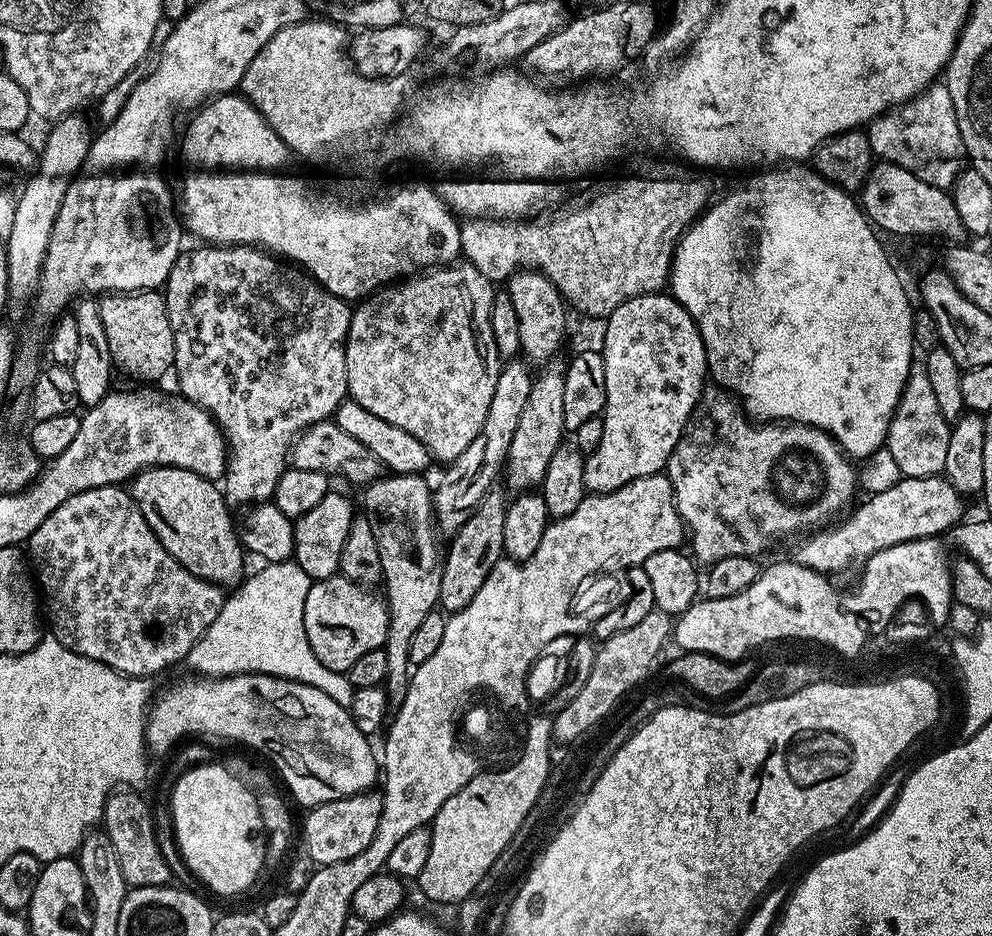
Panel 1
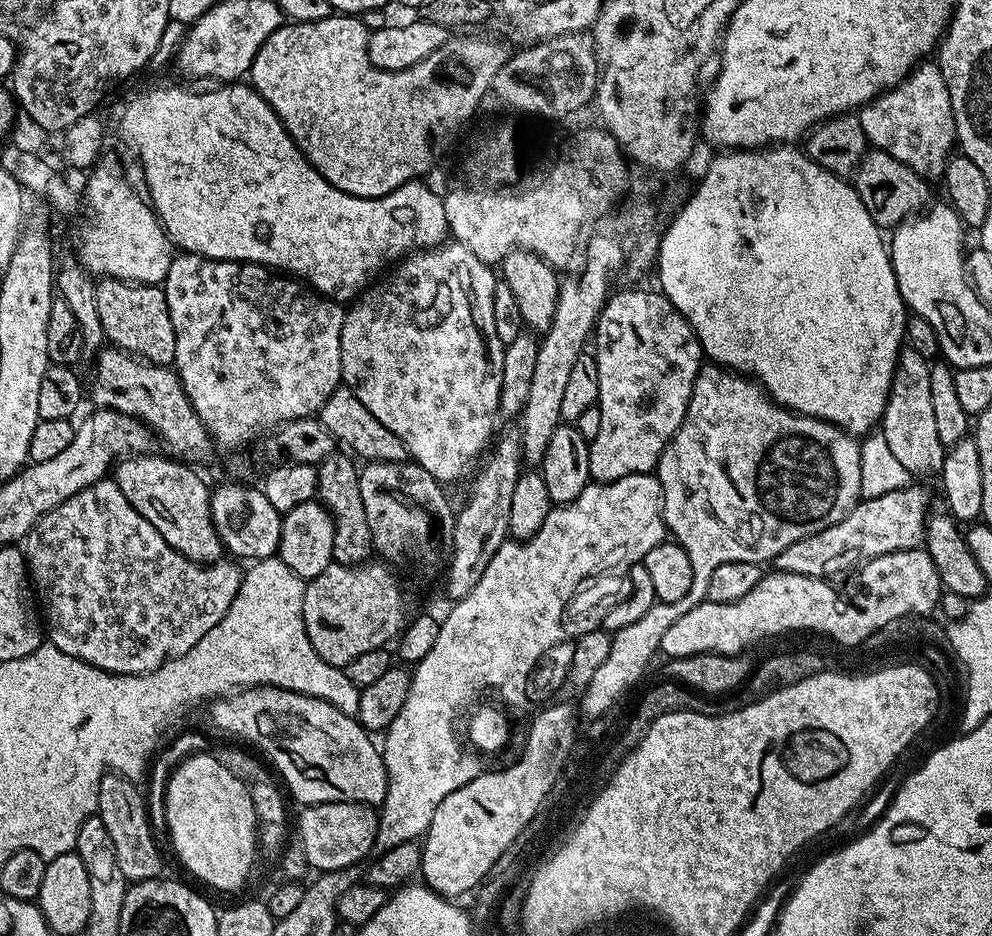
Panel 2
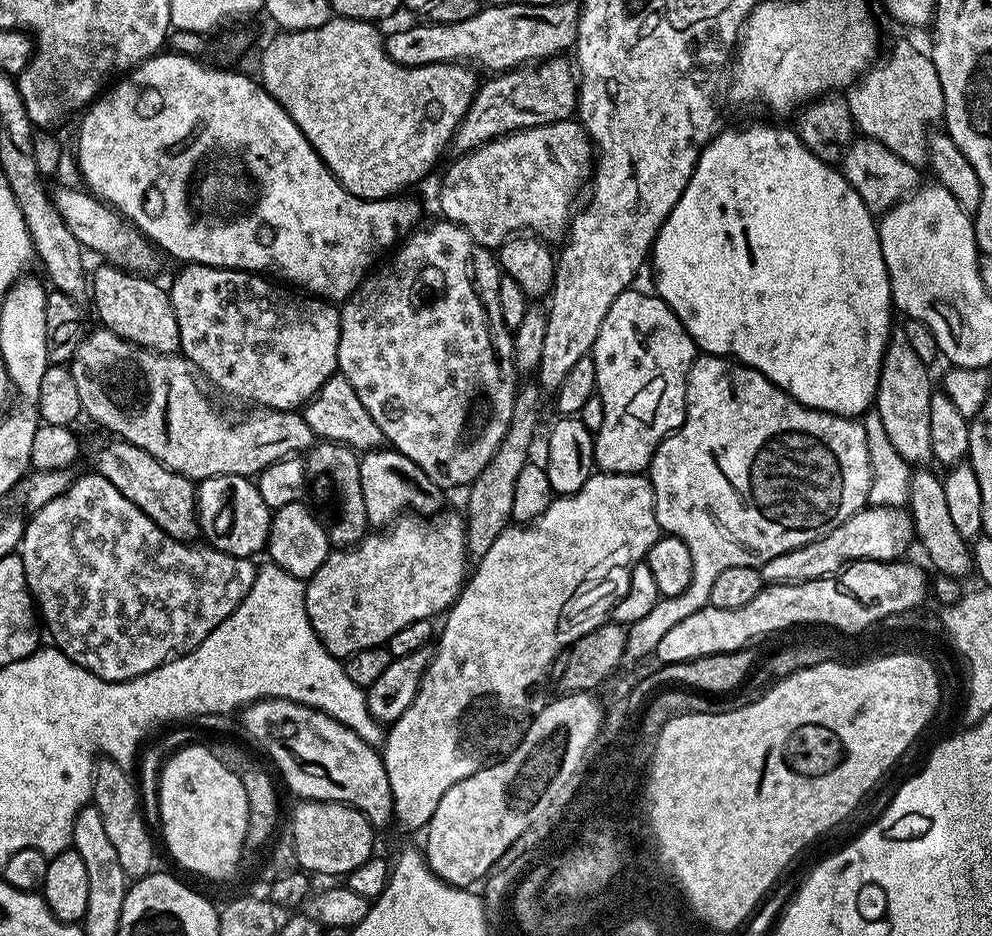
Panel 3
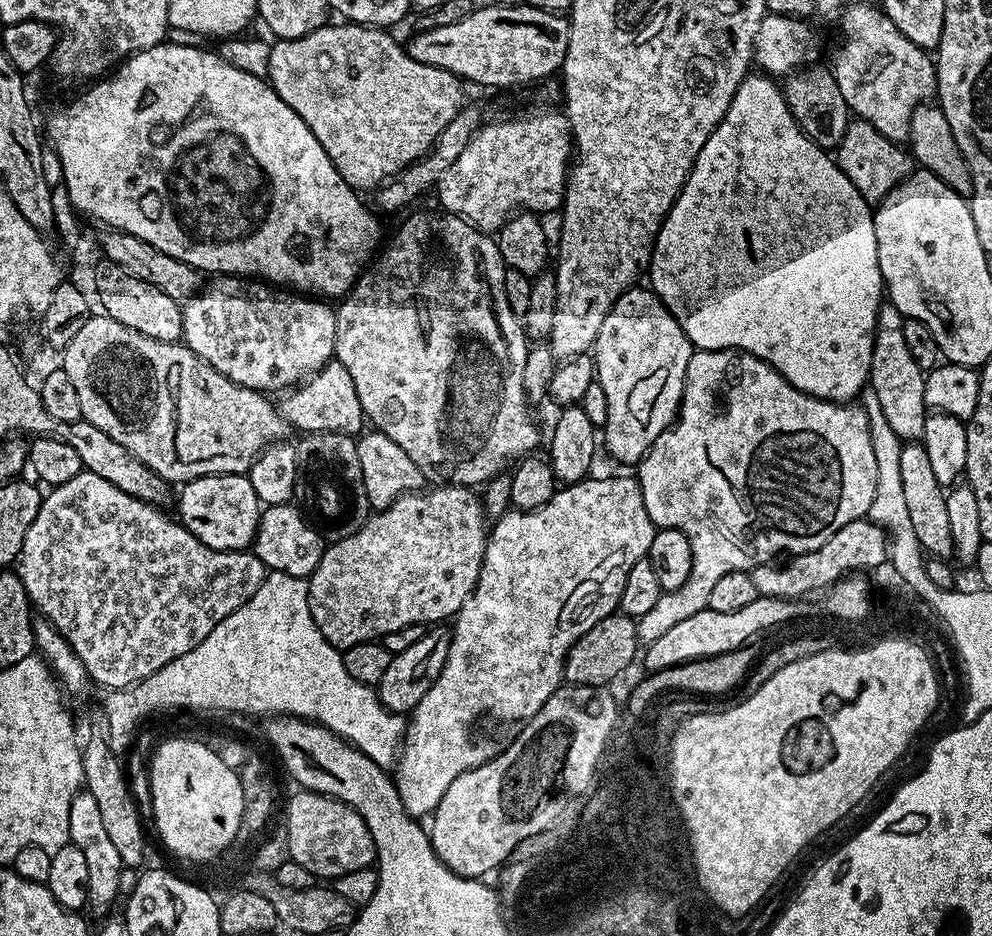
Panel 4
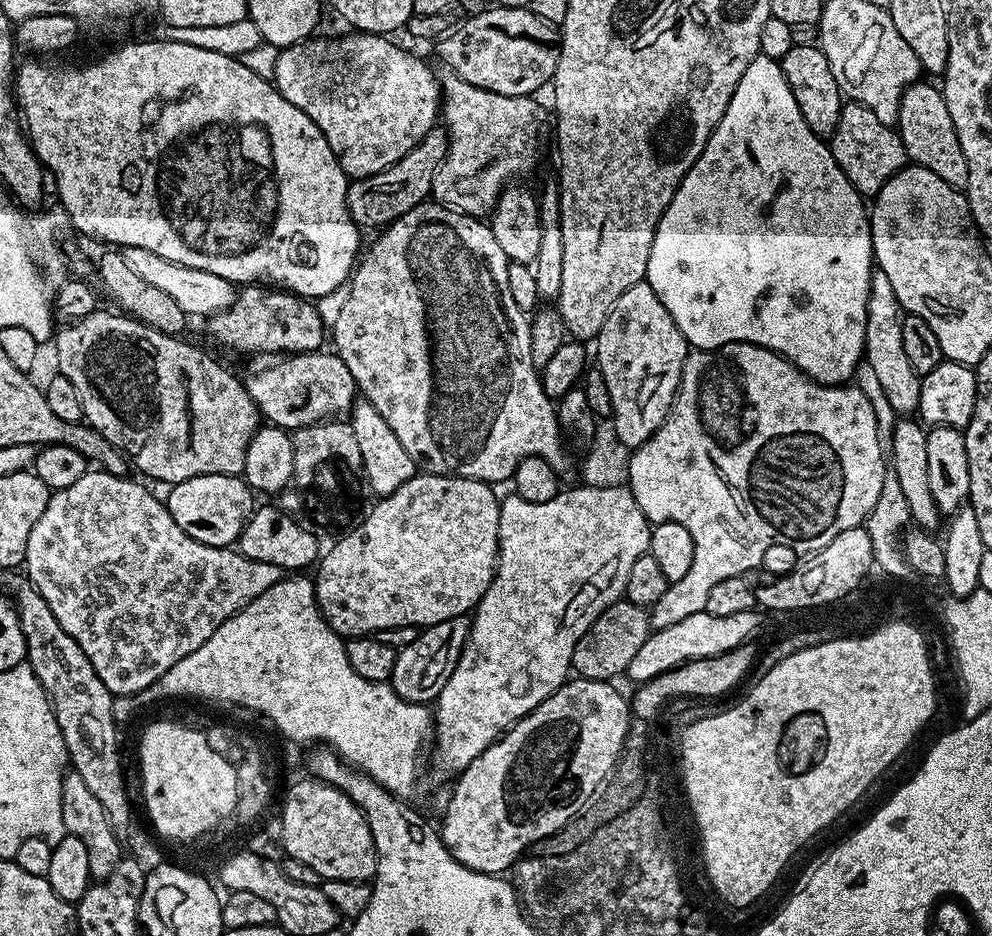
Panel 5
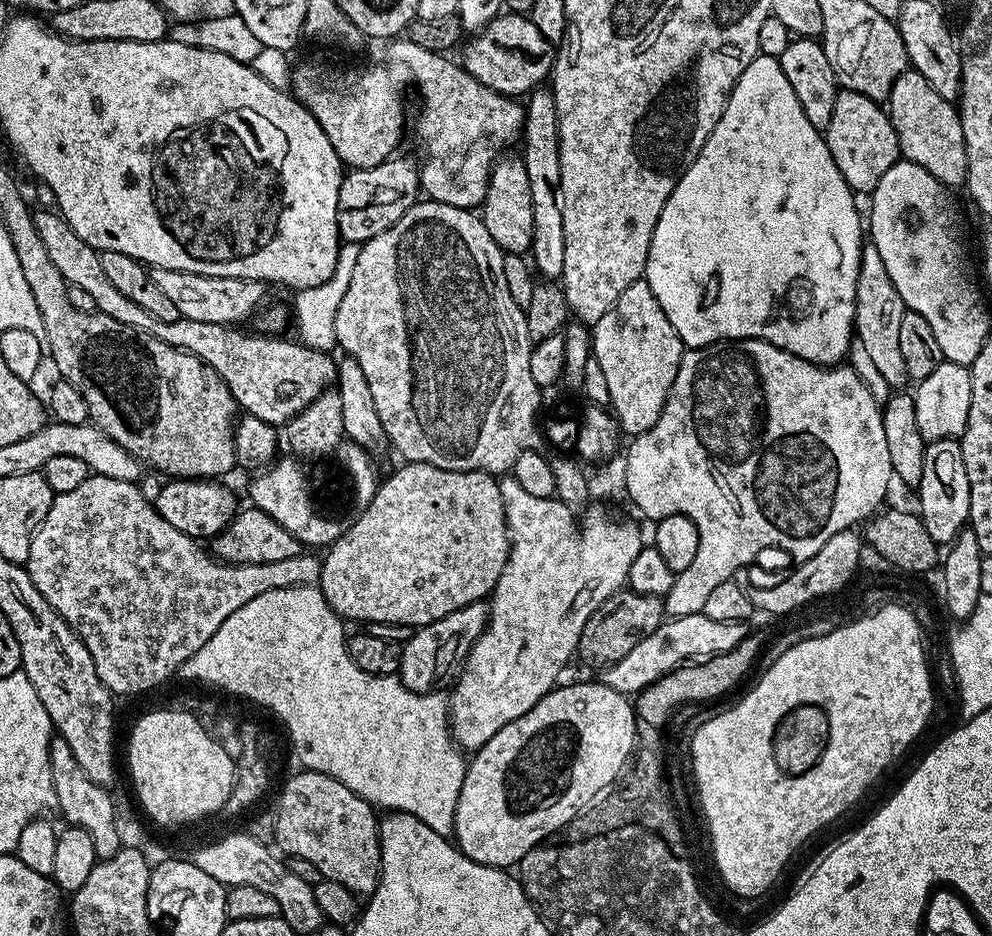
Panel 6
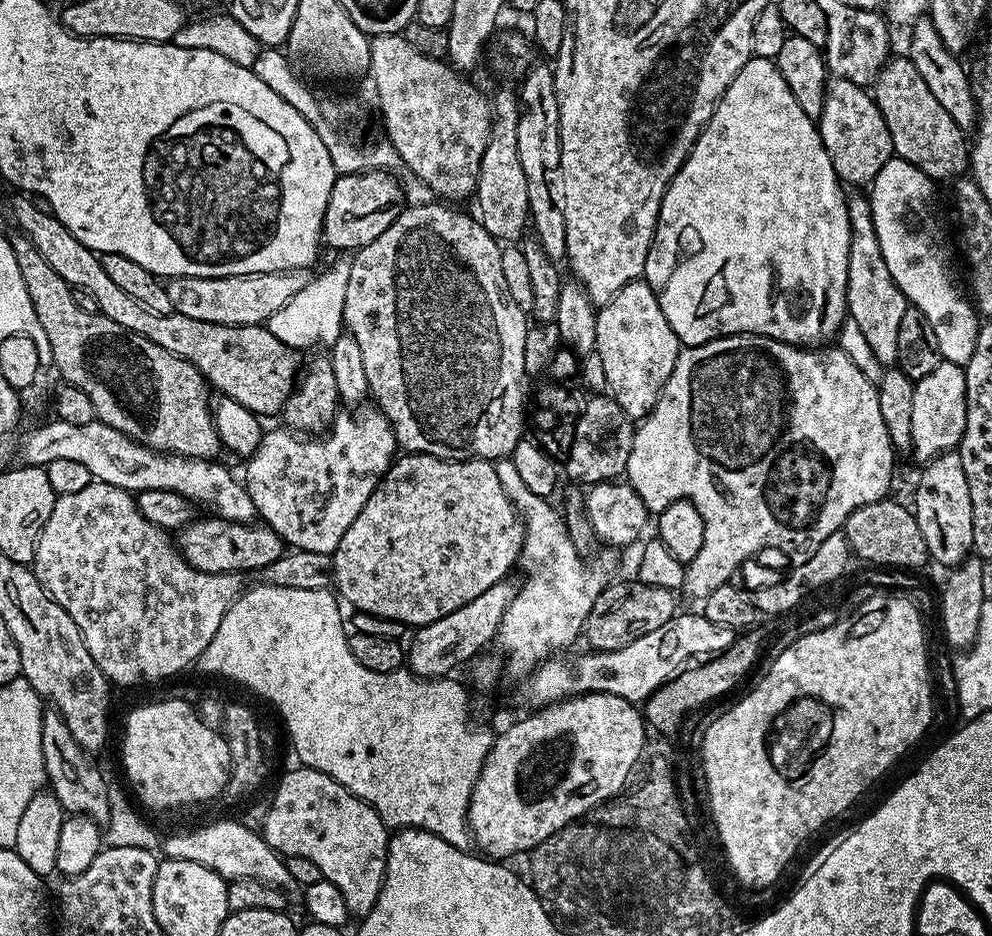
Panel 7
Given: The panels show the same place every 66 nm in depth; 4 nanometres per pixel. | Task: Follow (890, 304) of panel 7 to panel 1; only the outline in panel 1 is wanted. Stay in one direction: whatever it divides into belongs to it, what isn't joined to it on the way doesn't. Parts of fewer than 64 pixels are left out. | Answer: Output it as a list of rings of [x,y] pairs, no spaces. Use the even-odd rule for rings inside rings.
[[[913,363],[902,390],[902,398],[892,415],[886,441],[890,454],[894,454],[894,462],[898,462],[901,477],[926,478],[941,475],[946,466],[946,450],[950,447],[951,433],[950,422],[942,418],[942,410],[938,407],[923,363]]]

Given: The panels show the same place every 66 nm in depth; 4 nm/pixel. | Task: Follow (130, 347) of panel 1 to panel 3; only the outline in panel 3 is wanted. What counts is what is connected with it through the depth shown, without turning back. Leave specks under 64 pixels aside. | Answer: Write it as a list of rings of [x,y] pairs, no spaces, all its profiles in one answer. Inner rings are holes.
[[[101,263],[101,268],[90,276],[90,301],[96,307],[96,316],[103,327],[109,328],[114,334],[126,338],[143,348],[155,352],[180,352],[180,335],[178,334],[178,318],[174,318],[174,306],[167,287],[155,284],[147,275],[137,274],[127,268],[117,268],[115,264]]]

